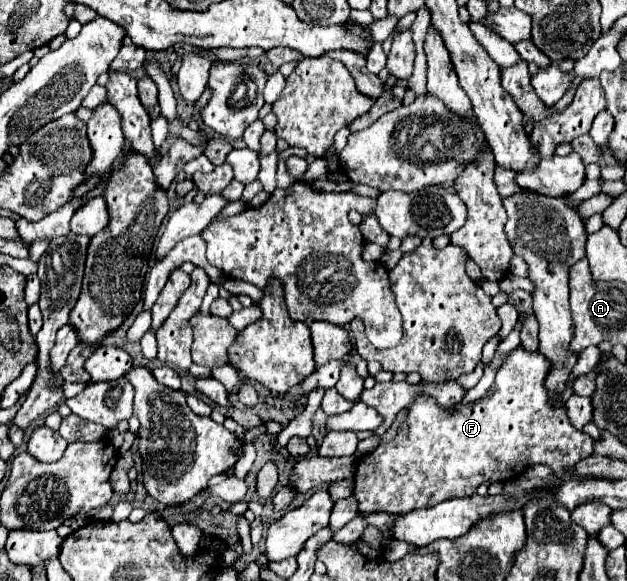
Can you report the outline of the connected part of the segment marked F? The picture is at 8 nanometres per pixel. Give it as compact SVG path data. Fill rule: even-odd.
M523 345L515 347L501 363L501 367L497 369L497 377L495 377L495 385L487 391L487 395L467 407L459 407L459 411L455 413L447 413L443 411L441 407L437 407L437 403L433 403L433 399L417 399L417 403L413 403L413 407L409 409L409 417L405 419L405 423L399 427L397 431L397 437L391 441L391 443L385 443L385 445L379 445L375 451L371 451L369 455L361 457L359 463L357 463L357 471L355 471L355 499L359 501L359 511L361 513L373 513L373 511L387 511L387 513L409 513L409 511L415 511L415 509L423 509L423 507L435 507L437 503L441 501L447 501L447 499L455 499L455 497L469 497L475 493L475 489L489 481L509 481L513 477L519 477L529 465L535 465L535 463L543 463L543 465L549 465L553 469L555 475L561 475L561 479L571 479L571 477L563 477L565 475L565 469L567 467L573 467L573 463L589 457L593 453L593 439L575 429L571 423L569 423L569 417L567 417L567 409L561 401L557 403L551 403L551 397L549 397L549 391L545 387L545 379L547 375L551 373L551 367L553 363L541 355L539 351L527 351Z

